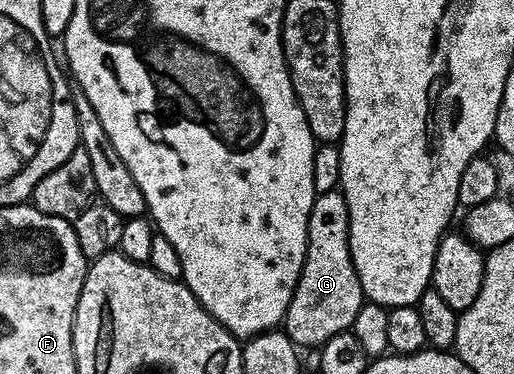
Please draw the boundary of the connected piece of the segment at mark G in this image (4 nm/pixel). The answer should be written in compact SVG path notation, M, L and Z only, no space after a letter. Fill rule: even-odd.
M341 191L319 192L314 197L314 205L306 227L306 257L302 263L302 273L298 276L298 285L294 288L294 297L286 307L284 332L295 345L316 344L322 346L334 335L347 331L353 325L357 312L364 303L362 287L350 257L350 219L346 198Z

